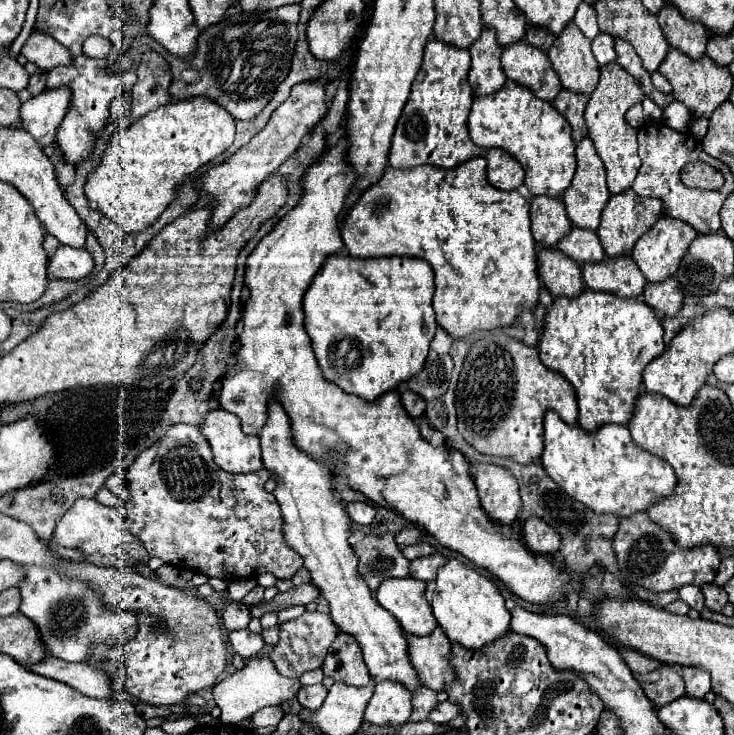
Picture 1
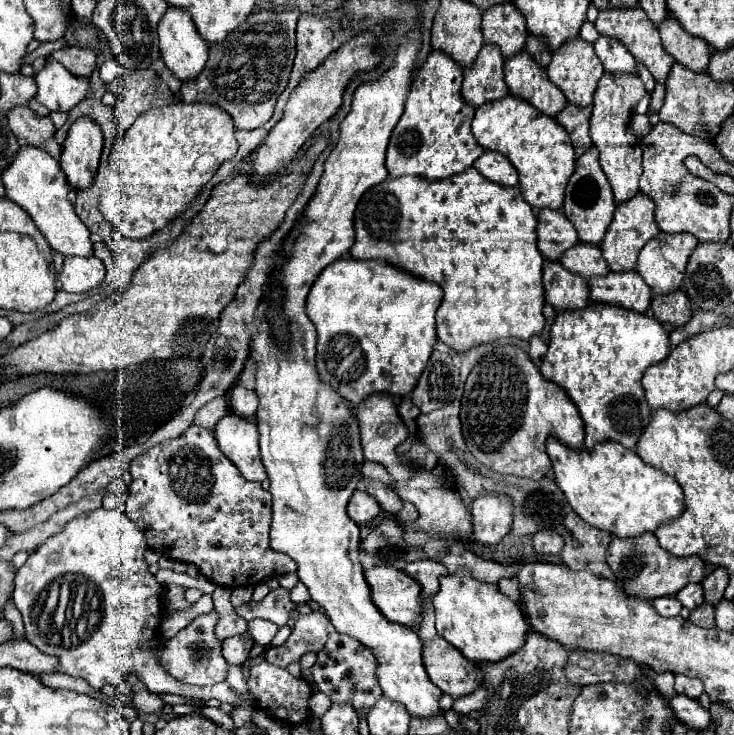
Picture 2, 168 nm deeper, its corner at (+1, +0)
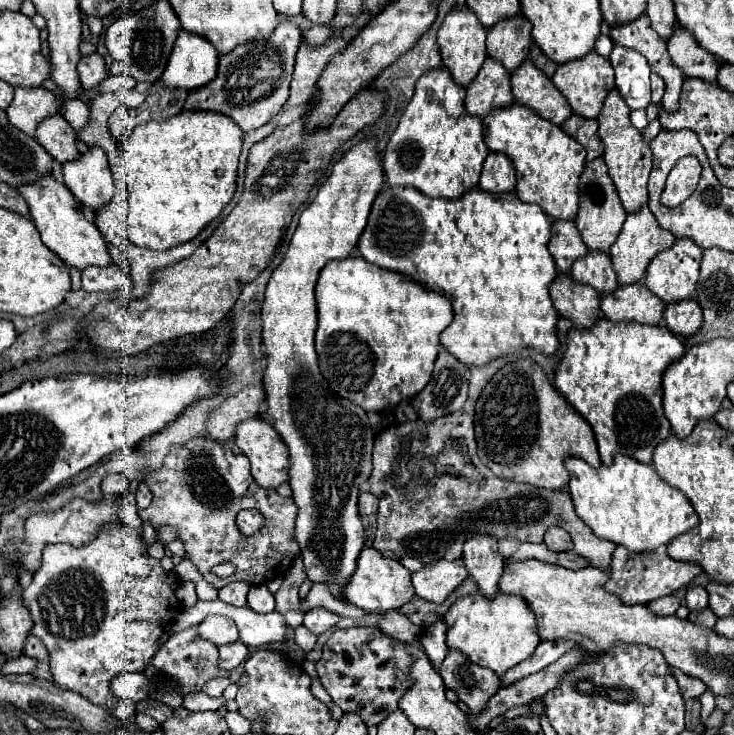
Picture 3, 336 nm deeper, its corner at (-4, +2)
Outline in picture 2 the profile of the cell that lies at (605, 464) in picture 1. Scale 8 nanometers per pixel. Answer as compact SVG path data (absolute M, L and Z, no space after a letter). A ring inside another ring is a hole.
M550 436L546 442L546 452L552 462L554 480L560 486L560 490L564 492L564 496L570 502L570 506L574 508L574 512L588 524L592 524L600 530L612 532L614 536L634 538L634 536L640 536L642 532L654 532L662 522L678 518L684 510L684 494L682 494L682 488L676 482L676 478L666 472L660 472L660 468L652 468L634 450L624 448L616 440L596 444L596 448L592 452L588 452L588 450L574 450L574 448L558 442L558 438Z

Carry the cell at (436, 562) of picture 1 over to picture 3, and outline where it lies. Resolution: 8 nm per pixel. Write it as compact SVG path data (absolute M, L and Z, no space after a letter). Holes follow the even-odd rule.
M439 560L413 574L415 594L423 600L443 604L449 594L467 578L463 560Z

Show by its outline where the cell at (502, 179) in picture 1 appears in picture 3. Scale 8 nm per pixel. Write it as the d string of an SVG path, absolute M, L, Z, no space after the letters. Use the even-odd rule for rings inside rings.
M491 152L485 158L481 178L477 184L485 192L501 194L501 192L513 192L515 190L515 166L505 154Z

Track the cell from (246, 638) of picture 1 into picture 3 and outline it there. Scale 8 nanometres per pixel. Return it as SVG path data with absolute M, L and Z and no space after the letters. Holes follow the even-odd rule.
M235 642L235 644L225 644L219 646L219 660L217 660L217 668L231 672L235 670L245 658L247 658L249 650L243 642Z

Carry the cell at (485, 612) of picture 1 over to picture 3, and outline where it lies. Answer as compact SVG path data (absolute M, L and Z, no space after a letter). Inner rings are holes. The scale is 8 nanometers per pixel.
M481 594L465 596L449 608L445 620L449 624L447 646L465 654L469 662L491 668L497 676L529 658L529 654L533 654L539 644L539 636L535 632L535 616L527 602L517 596L497 594L493 600L487 600Z

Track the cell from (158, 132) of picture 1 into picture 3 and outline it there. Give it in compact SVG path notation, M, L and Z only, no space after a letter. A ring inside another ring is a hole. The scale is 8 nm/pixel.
M181 112L161 122L139 124L127 142L117 143L119 156L109 163L117 190L111 202L103 208L111 208L125 222L129 211L127 234L135 246L169 250L193 240L211 220L219 218L225 204L237 190L241 136L241 128L231 118L215 112Z

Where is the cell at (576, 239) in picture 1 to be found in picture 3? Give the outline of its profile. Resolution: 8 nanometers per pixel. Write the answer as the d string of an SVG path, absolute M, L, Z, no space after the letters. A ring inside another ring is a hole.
M589 252L585 258L577 260L571 268L571 278L593 286L597 292L613 292L617 290L617 274L611 266L609 254Z

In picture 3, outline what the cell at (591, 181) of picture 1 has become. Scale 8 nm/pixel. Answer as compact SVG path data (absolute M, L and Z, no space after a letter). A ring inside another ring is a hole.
M597 158L593 162L587 162L583 174L581 174L581 206L579 206L579 214L575 220L575 226L583 238L583 242L589 246L589 250L597 250L597 252L605 252L609 254L611 244L617 240L623 222L627 218L627 212L621 206L621 200L615 192L613 180L607 174L607 166L603 162L603 158Z

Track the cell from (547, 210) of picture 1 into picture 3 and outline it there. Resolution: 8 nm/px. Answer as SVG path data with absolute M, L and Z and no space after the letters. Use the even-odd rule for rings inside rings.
M555 220L553 230L551 230L551 242L549 242L549 252L555 258L555 264L561 272L569 272L573 262L577 258L583 258L589 248L581 240L579 230L575 228L575 222L569 220Z

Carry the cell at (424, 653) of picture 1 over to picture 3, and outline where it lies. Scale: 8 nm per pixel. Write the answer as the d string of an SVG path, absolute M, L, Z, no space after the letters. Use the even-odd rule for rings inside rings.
M449 650L439 674L445 686L455 690L459 700L467 704L471 714L481 714L481 710L485 710L485 702L489 702L501 686L501 680L493 670L465 660L457 650Z

